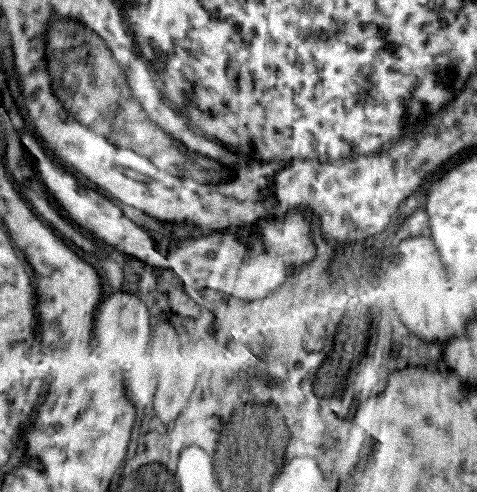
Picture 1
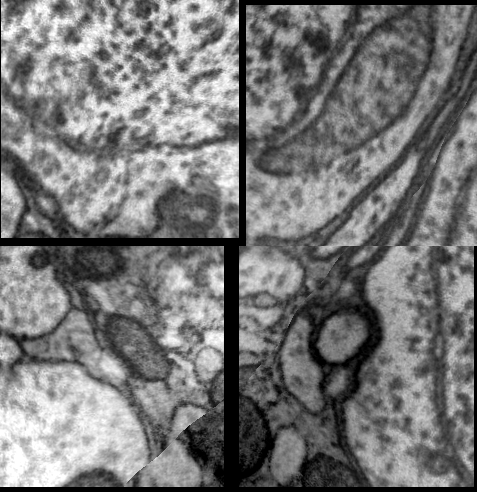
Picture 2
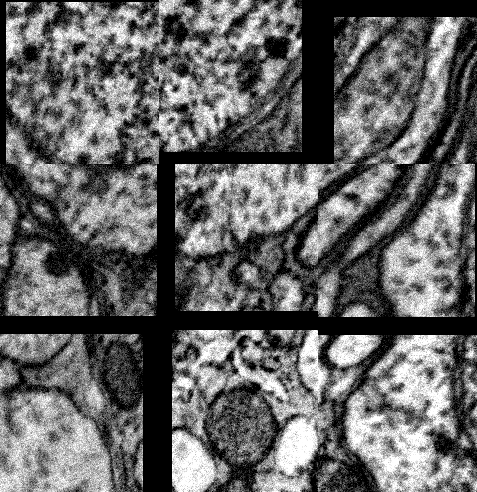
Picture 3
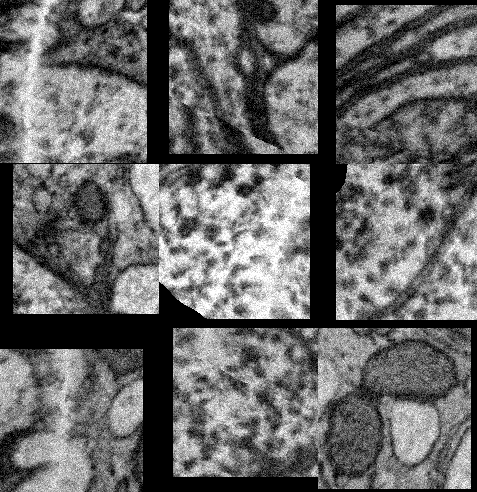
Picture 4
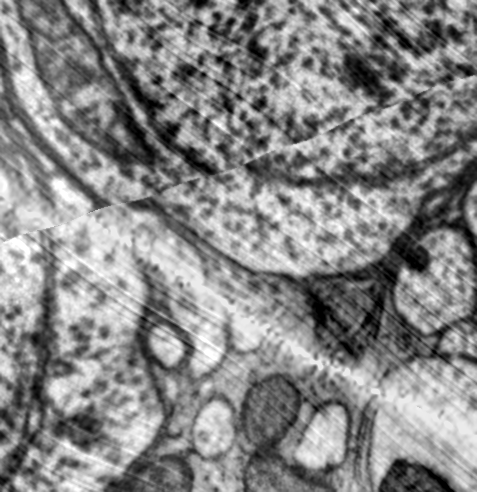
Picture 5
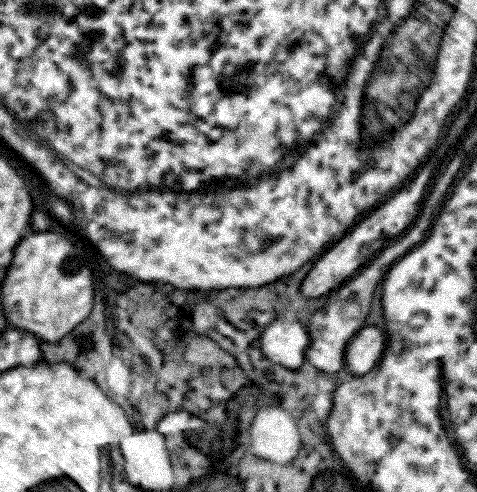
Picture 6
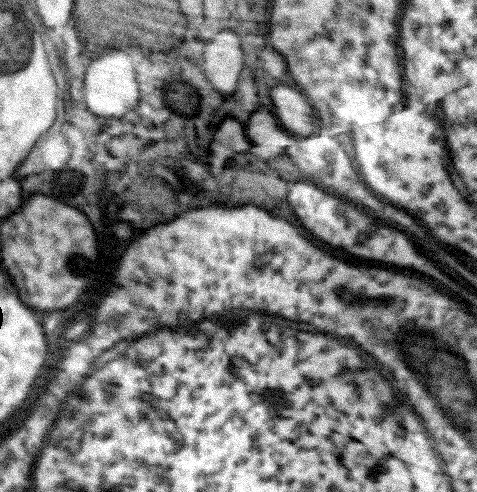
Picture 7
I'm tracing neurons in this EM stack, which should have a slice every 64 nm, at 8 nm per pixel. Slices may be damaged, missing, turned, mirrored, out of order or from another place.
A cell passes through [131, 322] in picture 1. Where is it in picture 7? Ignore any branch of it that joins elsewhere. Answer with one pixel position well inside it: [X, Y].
[294, 112]

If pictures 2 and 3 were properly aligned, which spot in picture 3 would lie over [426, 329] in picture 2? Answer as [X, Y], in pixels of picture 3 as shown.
[450, 309]

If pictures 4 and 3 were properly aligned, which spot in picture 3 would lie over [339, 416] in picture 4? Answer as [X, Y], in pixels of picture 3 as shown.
[264, 427]

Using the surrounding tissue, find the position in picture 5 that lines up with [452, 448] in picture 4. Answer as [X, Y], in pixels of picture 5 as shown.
[363, 446]

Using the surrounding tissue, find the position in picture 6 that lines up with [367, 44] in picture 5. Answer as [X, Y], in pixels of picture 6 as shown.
[106, 36]

